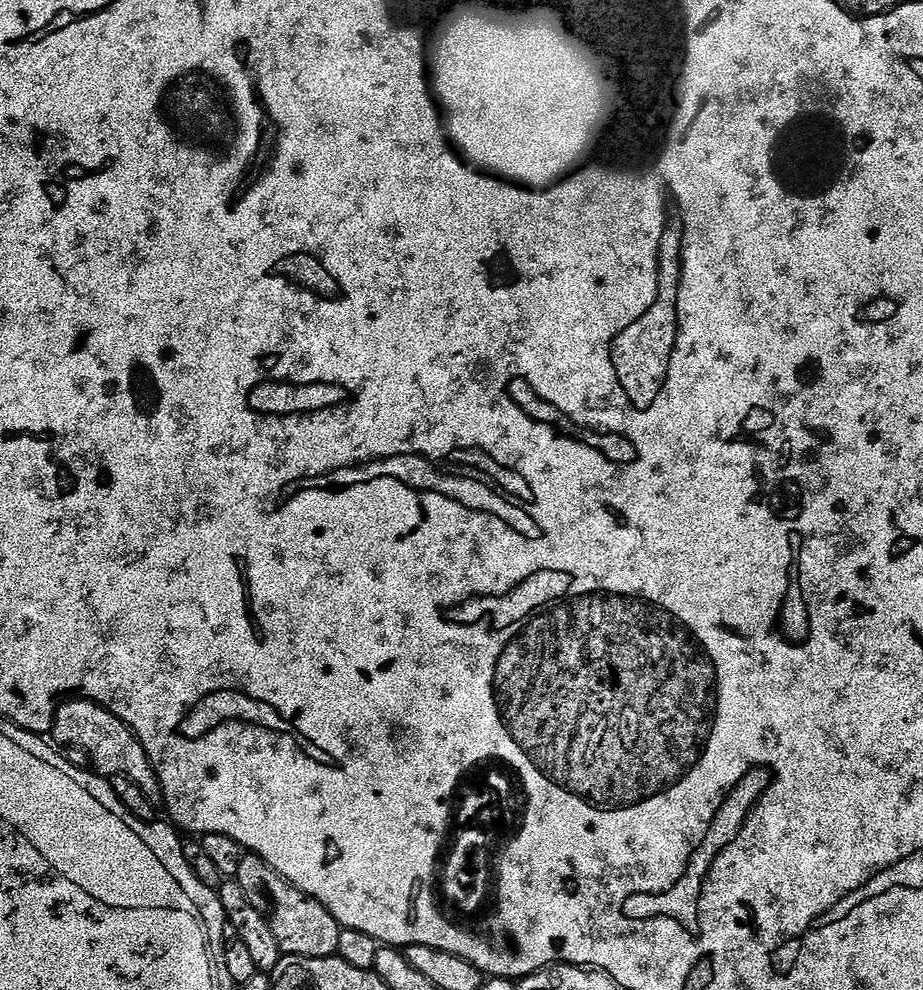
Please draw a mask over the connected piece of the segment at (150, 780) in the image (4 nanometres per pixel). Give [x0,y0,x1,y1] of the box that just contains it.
[50,698,164,807]

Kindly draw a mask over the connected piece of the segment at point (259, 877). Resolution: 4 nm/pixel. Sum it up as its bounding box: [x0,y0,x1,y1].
[234,854,341,958]

